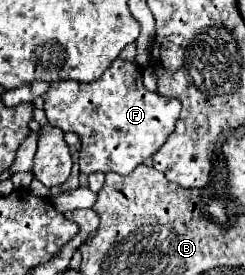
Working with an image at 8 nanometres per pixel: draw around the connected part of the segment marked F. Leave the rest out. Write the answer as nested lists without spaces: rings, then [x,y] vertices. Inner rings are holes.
[[[116,58],[106,72],[86,84],[86,82],[52,82],[50,90],[42,96],[44,98],[44,112],[52,126],[62,128],[64,132],[74,132],[82,140],[82,156],[80,156],[80,170],[86,174],[92,172],[118,172],[118,174],[130,174],[138,164],[142,164],[146,158],[150,158],[168,138],[168,134],[174,130],[174,124],[180,116],[180,102],[162,98],[156,92],[148,92],[142,84],[142,72],[136,64],[126,62],[122,58]]]

